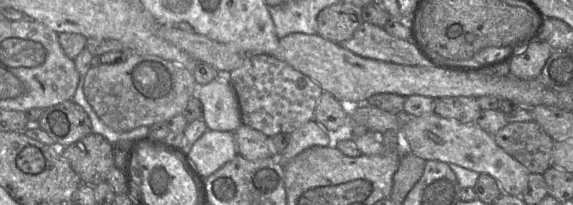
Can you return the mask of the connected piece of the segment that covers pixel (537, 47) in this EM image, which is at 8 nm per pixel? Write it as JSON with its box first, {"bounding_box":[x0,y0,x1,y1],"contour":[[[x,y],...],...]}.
{"bounding_box":[509,40,552,79],"contour":[[[536,40],[509,62],[510,75],[517,79],[537,79],[552,51],[546,43]]]}

